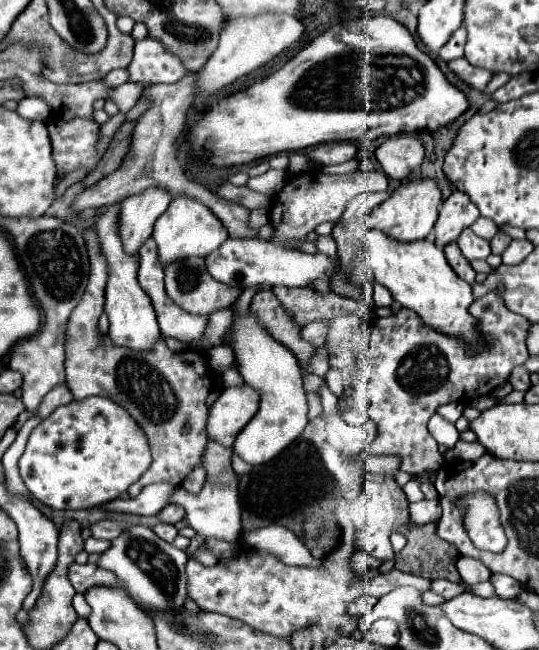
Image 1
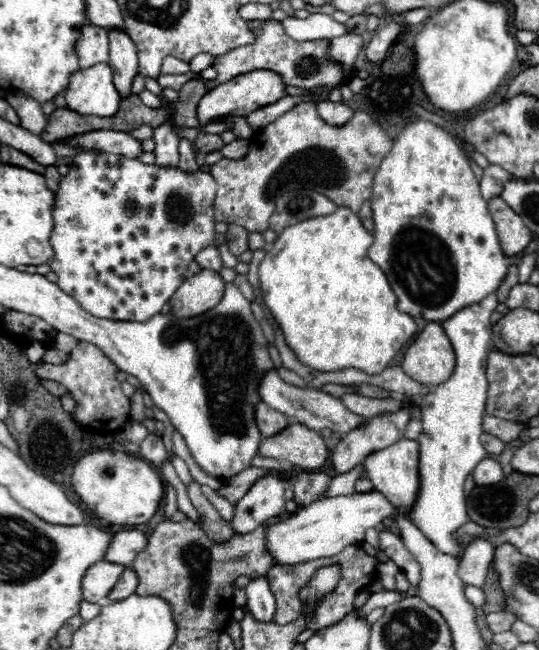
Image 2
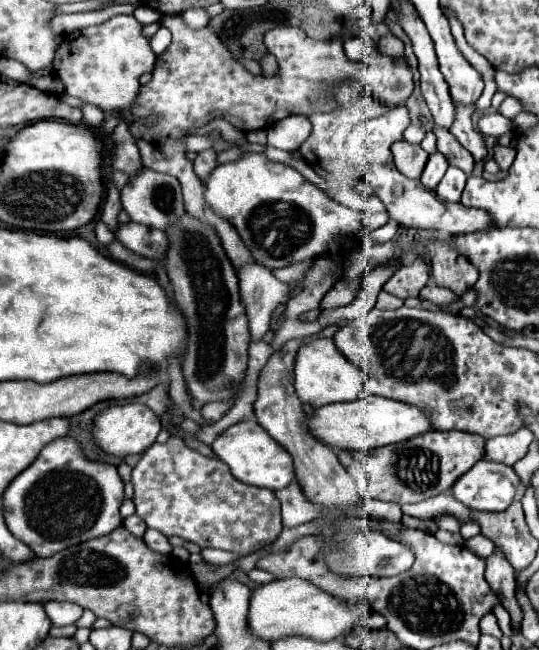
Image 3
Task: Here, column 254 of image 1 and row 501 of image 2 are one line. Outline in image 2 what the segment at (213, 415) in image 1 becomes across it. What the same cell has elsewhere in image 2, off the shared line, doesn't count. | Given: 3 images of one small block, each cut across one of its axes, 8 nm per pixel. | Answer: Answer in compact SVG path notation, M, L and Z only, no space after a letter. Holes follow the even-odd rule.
M398 440L386 450L376 450L362 464L366 468L366 476L374 484L378 492L382 492L400 512L408 512L418 494L418 442L416 440Z

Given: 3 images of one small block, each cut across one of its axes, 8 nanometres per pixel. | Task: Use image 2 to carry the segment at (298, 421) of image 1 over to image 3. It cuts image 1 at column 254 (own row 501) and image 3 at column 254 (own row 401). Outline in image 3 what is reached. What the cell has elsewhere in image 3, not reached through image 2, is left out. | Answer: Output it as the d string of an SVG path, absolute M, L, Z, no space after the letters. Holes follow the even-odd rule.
M244 420L244 422L238 422L238 424L226 428L214 440L212 450L230 468L232 476L244 484L270 488L276 492L296 480L292 456L254 420Z

